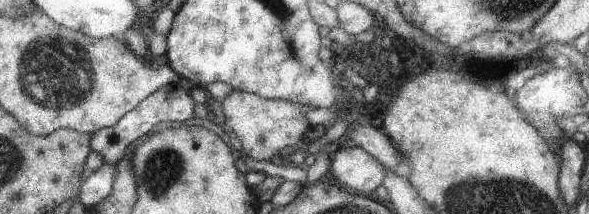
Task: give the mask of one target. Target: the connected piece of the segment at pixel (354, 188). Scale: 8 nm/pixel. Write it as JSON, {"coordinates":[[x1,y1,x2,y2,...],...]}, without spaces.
{"coordinates":[[358,147,339,149,331,157,327,177,351,193,363,196,382,184,383,166]]}

